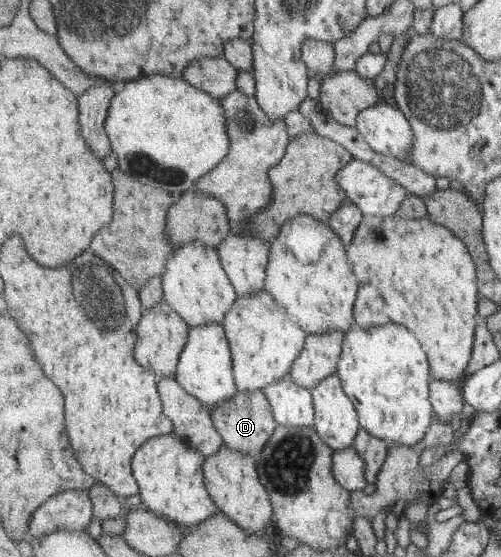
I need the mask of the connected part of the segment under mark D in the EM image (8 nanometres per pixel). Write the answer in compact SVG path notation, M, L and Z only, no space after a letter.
M238 389L234 397L216 405L212 416L226 446L254 457L260 457L263 447L269 443L275 432L274 429L279 425L276 423L273 405L262 390L243 392Z

